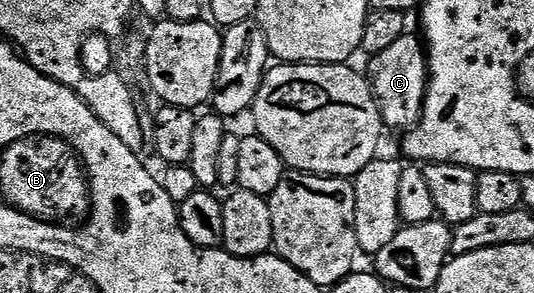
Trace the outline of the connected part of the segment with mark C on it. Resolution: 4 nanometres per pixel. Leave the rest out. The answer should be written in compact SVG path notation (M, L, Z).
M406 34L399 38L399 42L394 42L387 50L383 50L383 54L372 57L368 63L367 79L381 111L382 125L386 129L416 128L425 105L425 87L429 84L427 49L422 37Z

